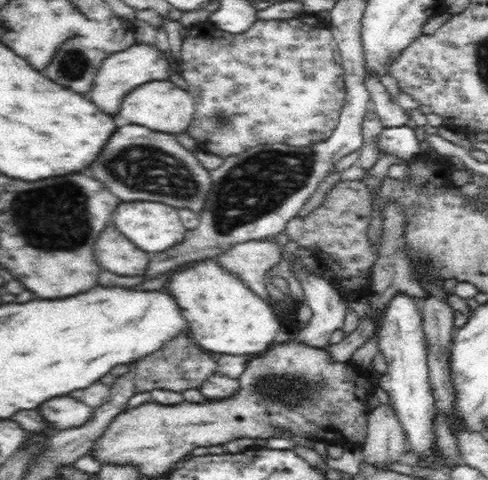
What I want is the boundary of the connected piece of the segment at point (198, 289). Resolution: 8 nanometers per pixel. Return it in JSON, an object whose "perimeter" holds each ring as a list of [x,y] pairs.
{"perimeter":[[[212,259],[188,266],[182,272],[174,272],[170,276],[166,288],[174,296],[174,300],[178,302],[182,316],[188,322],[188,330],[192,332],[193,343],[198,347],[217,355],[259,356],[274,346],[274,340],[281,331],[280,320],[276,317],[273,308],[258,297],[252,289],[248,290],[248,285],[244,286],[244,284],[239,275],[224,270],[222,265],[216,264],[216,261]]]}

